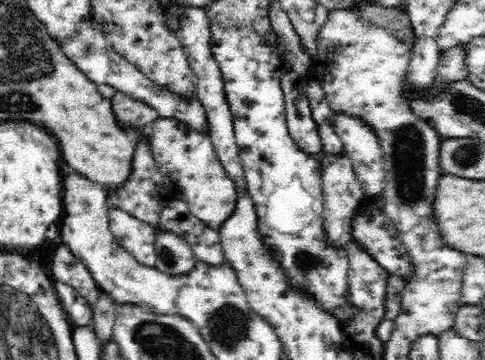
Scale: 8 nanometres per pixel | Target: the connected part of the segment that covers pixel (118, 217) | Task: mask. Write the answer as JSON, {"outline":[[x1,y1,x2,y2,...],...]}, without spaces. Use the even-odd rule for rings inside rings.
{"outline":[[118,208,109,211,110,231,114,239,143,265,154,267,156,262,157,234,155,226,133,218]]}

